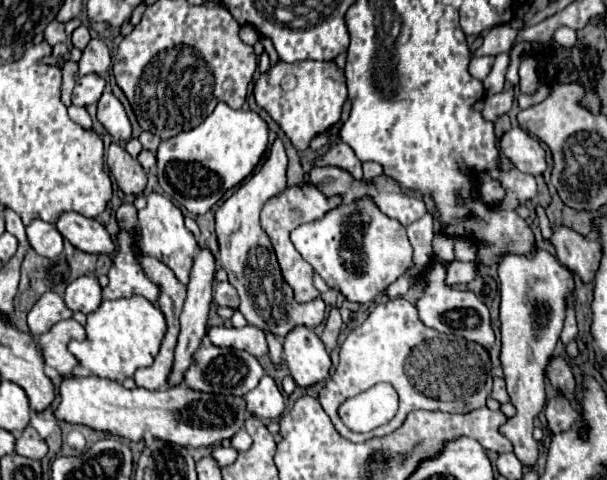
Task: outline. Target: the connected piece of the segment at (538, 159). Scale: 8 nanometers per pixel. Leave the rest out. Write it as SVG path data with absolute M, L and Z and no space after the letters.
M513 128L501 138L501 152L521 172L537 176L537 174L543 174L547 170L543 146L539 146L537 138L529 136L521 128Z

